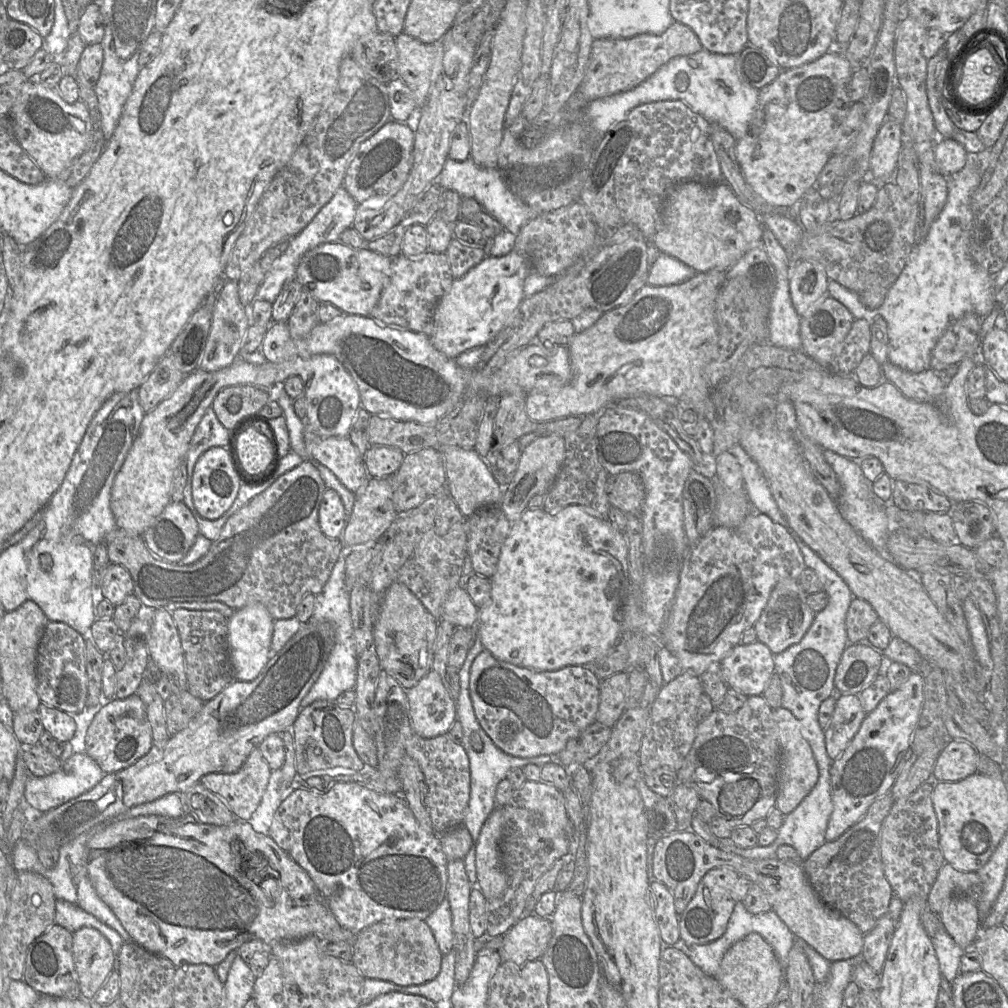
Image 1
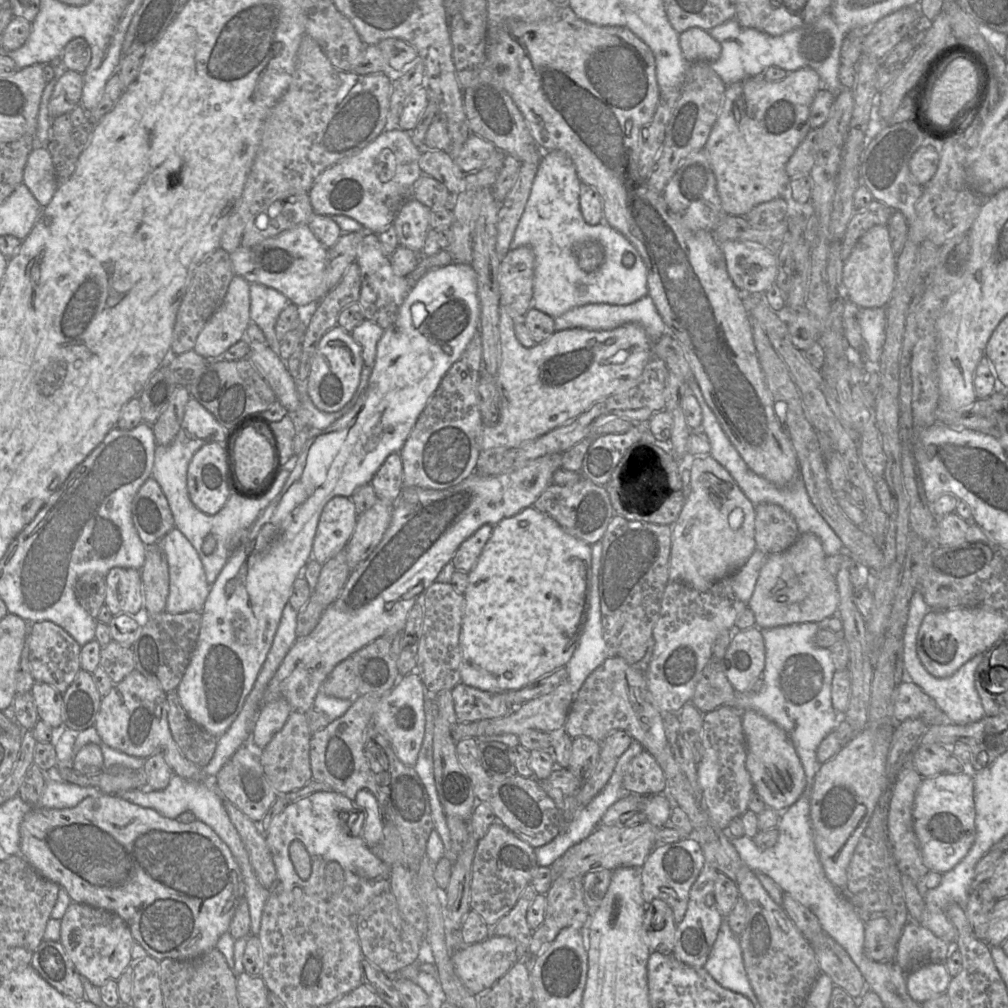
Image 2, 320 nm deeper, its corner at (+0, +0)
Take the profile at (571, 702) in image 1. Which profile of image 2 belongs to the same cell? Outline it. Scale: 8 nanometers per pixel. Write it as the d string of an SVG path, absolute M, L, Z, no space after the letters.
M463 683L452 688L457 721L470 723L483 719L497 719L513 709L503 699L503 693L483 691Z

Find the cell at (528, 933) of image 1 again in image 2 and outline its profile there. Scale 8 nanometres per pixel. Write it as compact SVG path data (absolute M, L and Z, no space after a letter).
M489 935L482 942L463 945L451 953L451 960L457 976L473 995L492 989L492 983L499 981L518 961L516 943L507 936Z

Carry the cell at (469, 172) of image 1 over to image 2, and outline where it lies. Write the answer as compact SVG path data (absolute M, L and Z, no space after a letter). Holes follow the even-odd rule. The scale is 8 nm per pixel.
M552 150L552 151L544 152L542 159L538 165L538 169L537 169L535 178L531 186L530 193L526 201L524 211L517 224L517 227L513 234L513 238L509 245L509 250L516 249L520 246L529 246L533 250L534 255L535 255L535 267L534 267L532 307L546 313L547 315L553 317L554 319L563 315L570 309L577 307L577 306L583 306L587 304L597 304L597 303L606 303L606 304L612 304L612 305L628 305L648 295L647 269L637 249L626 239L625 236L623 236L620 232L618 232L617 230L609 226L606 222L602 221L599 224L590 225L584 220L581 214L581 211L580 211L580 204L579 204L580 183L581 182L576 173L574 164L564 152L559 151L559 150ZM587 242L599 243L601 247L603 248L603 252L604 252L604 259L603 259L602 264L595 271L592 271L592 272L586 272L582 270L578 265L578 261L576 257L576 249L582 244L587 243ZM627 253L632 254L635 258L634 265L632 267L625 267L622 263L623 256Z

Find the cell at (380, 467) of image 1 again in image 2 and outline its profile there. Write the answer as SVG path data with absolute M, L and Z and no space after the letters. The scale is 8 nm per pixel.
M400 452L391 453L377 470L371 484L379 500L393 504L403 488L403 465Z

